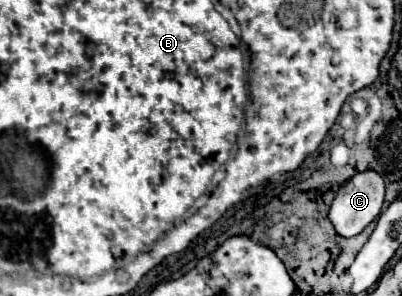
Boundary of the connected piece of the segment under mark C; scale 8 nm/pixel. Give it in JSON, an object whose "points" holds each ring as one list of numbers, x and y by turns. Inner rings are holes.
{"points":[[366,170,350,178,332,200,328,220,342,238,358,236,384,204,384,180,380,174]]}

